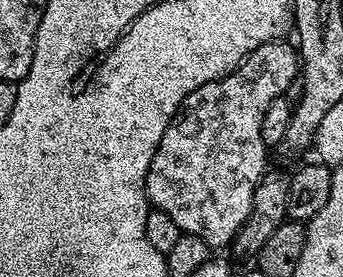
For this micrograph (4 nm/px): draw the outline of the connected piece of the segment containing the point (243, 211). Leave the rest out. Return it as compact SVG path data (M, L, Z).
M281 39L258 47L244 58L244 62L233 73L220 81L206 83L188 94L174 119L170 119L166 131L162 131L162 143L158 143L158 151L154 151L154 159L144 180L144 192L148 194L151 208L166 211L166 215L178 223L181 234L189 233L202 239L209 250L220 251L223 245L224 248L231 246L237 231L250 215L254 191L269 168L269 150L263 141L254 139L254 135L259 134L262 115L266 115L270 103L285 96L292 80L295 77L297 80L298 53L288 43Z

